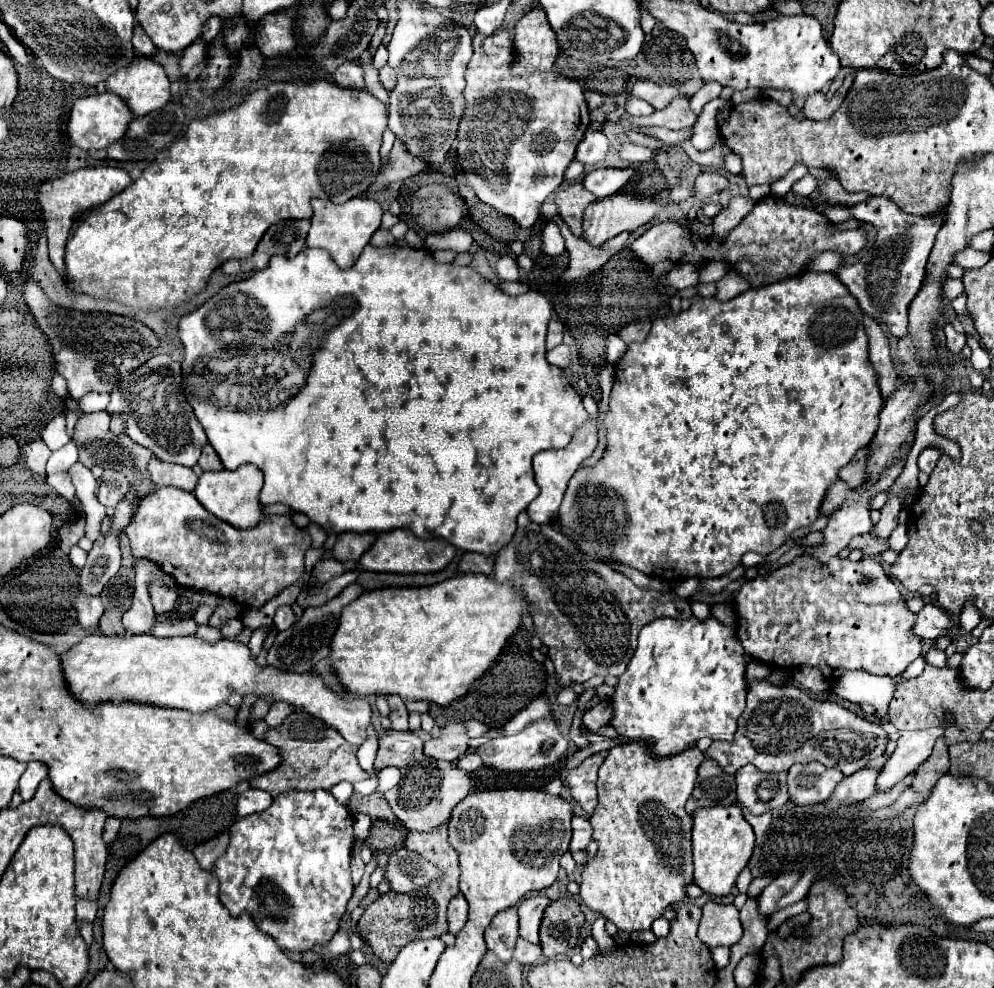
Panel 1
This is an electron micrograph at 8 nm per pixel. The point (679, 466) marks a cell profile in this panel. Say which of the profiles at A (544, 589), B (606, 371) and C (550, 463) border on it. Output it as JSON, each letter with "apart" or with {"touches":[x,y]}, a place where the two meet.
{"A":{"touches":[578,548]},"B":{"touches":[610,391]},"C":{"touches":[564,493]}}

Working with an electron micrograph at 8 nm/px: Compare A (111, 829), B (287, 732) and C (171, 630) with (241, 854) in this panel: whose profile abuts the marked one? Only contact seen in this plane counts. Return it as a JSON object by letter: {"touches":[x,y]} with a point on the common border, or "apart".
{"A":"apart","B":{"touches":[301,791]},"C":"apart"}

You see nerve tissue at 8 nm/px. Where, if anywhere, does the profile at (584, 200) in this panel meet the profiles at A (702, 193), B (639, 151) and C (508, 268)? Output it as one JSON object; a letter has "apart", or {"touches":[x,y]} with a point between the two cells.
{"A":"apart","B":"apart","C":"apart"}

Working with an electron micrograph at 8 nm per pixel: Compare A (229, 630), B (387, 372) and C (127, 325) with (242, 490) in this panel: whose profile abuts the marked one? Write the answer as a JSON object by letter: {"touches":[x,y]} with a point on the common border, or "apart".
{"A":"apart","B":{"touches":[259,469]},"C":"apart"}

